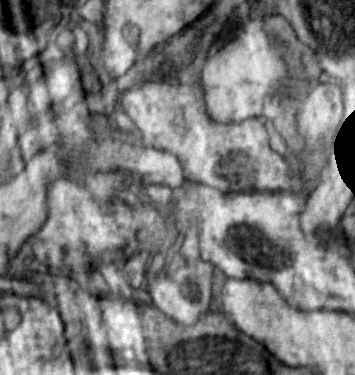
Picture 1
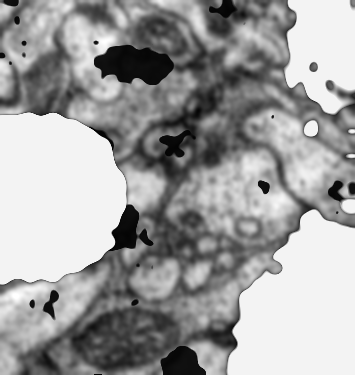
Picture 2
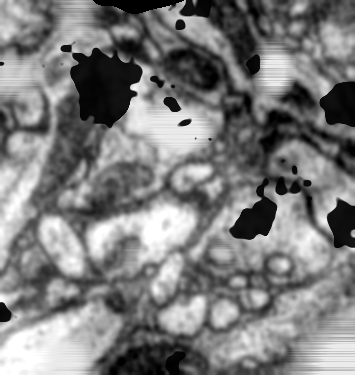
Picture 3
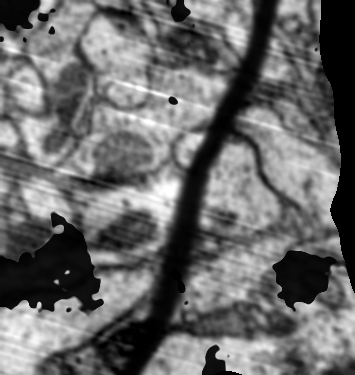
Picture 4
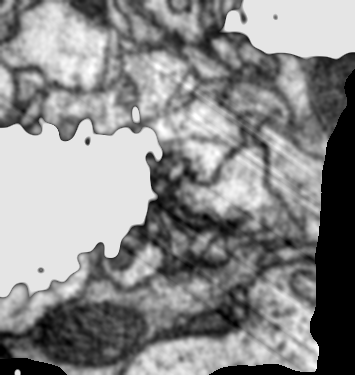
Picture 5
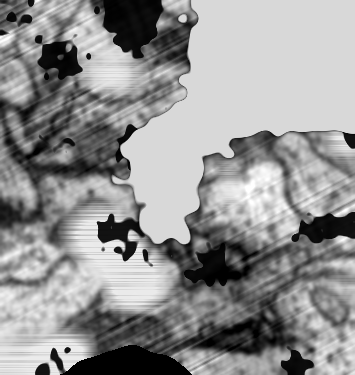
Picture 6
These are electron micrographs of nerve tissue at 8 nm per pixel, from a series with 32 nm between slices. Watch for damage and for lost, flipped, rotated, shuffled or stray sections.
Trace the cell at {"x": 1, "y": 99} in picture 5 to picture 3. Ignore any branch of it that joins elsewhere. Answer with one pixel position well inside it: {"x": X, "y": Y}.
{"x": 29, "y": 108}

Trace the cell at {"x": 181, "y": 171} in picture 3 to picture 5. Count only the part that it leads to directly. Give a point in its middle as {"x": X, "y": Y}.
{"x": 206, "y": 133}

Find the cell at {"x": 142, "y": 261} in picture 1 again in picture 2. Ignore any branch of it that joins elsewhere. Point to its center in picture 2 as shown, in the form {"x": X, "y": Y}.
{"x": 206, "y": 245}

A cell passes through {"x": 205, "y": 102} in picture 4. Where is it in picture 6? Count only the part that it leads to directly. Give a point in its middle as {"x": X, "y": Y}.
{"x": 100, "y": 135}

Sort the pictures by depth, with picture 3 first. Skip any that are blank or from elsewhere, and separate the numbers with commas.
3, 2, 4, 6, 1, 5

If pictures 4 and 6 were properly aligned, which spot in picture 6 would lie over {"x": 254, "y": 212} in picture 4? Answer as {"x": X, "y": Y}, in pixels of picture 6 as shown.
{"x": 273, "y": 231}

